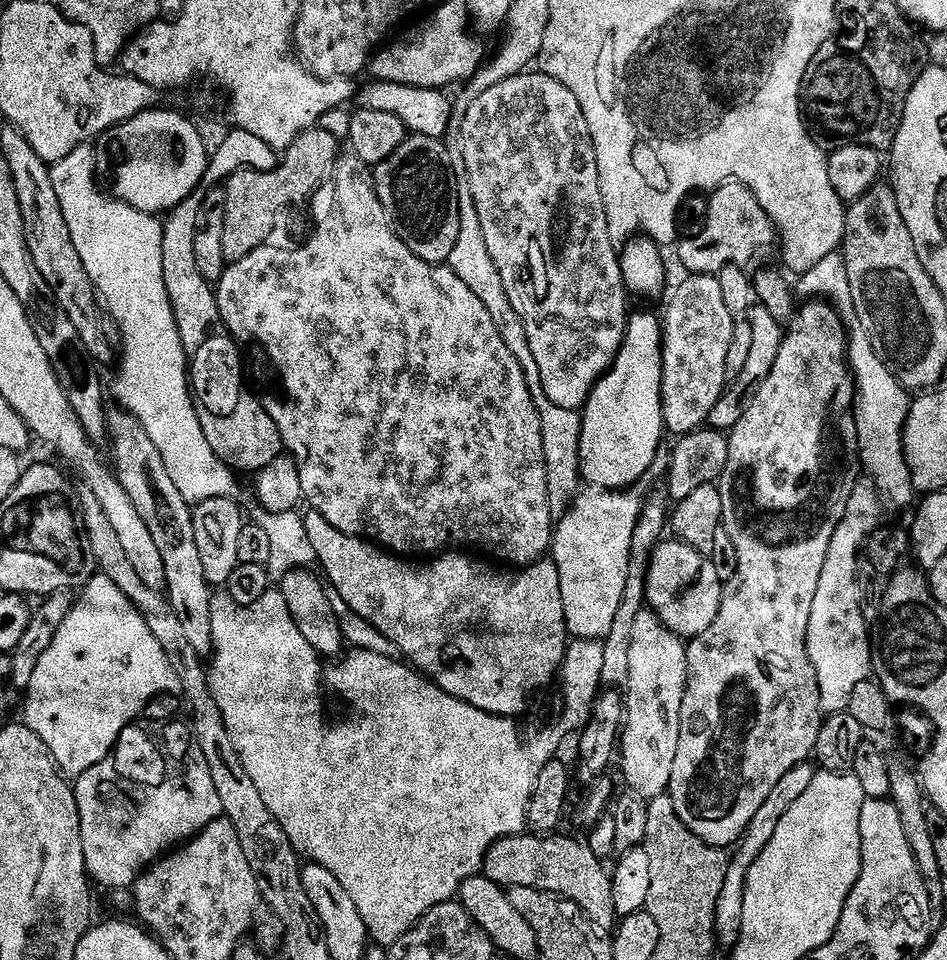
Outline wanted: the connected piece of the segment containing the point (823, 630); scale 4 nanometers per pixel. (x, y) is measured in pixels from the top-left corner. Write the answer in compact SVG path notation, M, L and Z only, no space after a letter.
M840 252L830 254L814 266L814 270L803 272L795 281L794 292L797 297L819 298L836 309L848 334L848 363L852 369L854 383L856 386L856 402L854 411L856 413L856 443L858 445L858 460L866 471L872 475L876 488L872 484L857 483L856 491L853 492L846 514L842 522L834 530L834 538L830 538L830 550L826 550L826 562L822 566L822 578L818 578L818 594L814 594L814 606L810 610L810 626L808 627L808 657L814 670L818 686L820 687L820 706L825 713L847 713L850 694L854 694L854 686L858 682L866 682L874 672L872 666L872 642L870 639L869 623L864 621L862 611L859 610L858 600L855 598L855 564L862 555L862 549L869 536L881 527L880 520L880 492L888 504L904 504L908 496L900 484L907 485L910 477L907 463L884 464L884 444L904 443L904 423L908 421L908 410L910 407L909 393L896 381L896 374L886 363L885 357L878 351L878 344L870 335L870 329L860 316L856 308L854 294L850 290L850 274L846 270L846 262Z

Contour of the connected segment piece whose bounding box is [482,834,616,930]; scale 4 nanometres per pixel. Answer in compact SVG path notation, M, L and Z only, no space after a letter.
M521 834L494 842L484 855L483 876L505 890L537 888L559 896L562 900L573 900L597 929L611 929L616 911L609 869L604 869L604 864L596 857L594 849L587 848L580 840L560 835L539 837L535 834Z

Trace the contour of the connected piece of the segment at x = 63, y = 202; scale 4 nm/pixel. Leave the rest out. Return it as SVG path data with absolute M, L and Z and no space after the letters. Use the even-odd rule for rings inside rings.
M91 147L66 154L66 158L51 165L51 170L58 206L62 206L62 218L70 226L70 238L74 238L82 266L86 266L86 274L90 274L97 293L120 323L120 336L124 339L120 380L124 384L136 384L139 380L144 383L144 396L137 400L124 396L119 407L130 410L146 434L150 434L150 442L158 446L158 454L162 454L162 462L166 462L178 494L189 505L210 498L235 497L237 473L210 450L210 442L202 434L202 422L198 422L192 405L190 353L182 342L176 312L166 290L163 223L151 212L139 212L111 195L100 193L96 154ZM136 359L140 359L140 364Z

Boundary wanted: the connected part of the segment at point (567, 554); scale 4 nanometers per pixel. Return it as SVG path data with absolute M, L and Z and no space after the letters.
M657 458L650 466L650 470L646 470L643 478L630 488L581 491L573 500L568 513L559 517L552 534L550 559L558 566L558 578L562 582L562 606L566 614L569 633L575 639L603 641L604 637L610 634L614 614L622 602L622 590L626 590L626 574L630 566L634 526L638 526L638 518L642 514L644 501L657 487L656 480L663 481L667 470L667 459Z

